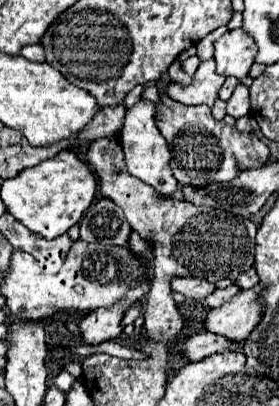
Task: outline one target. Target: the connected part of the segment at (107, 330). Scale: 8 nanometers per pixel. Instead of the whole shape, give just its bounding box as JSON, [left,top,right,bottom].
[80,287,146,345]

